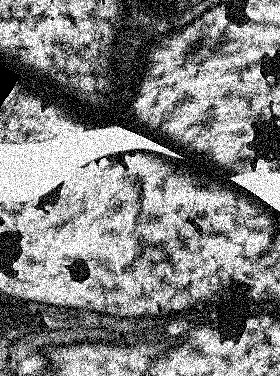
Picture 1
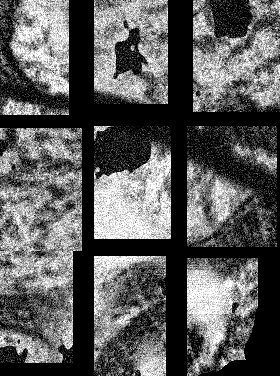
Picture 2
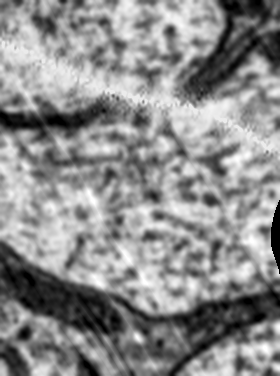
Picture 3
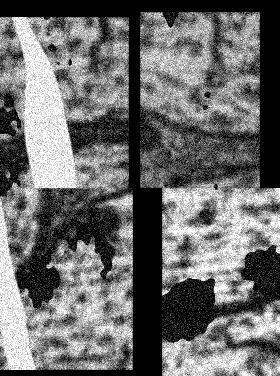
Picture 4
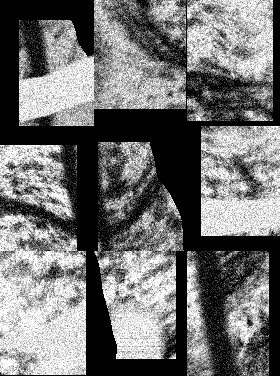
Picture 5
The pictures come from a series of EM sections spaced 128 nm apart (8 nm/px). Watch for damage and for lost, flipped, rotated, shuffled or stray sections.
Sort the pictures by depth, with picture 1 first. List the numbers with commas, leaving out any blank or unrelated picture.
1, 4, 5, 3, 2

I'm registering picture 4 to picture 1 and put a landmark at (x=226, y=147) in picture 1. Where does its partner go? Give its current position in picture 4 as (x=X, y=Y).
(x=91, y=336)

